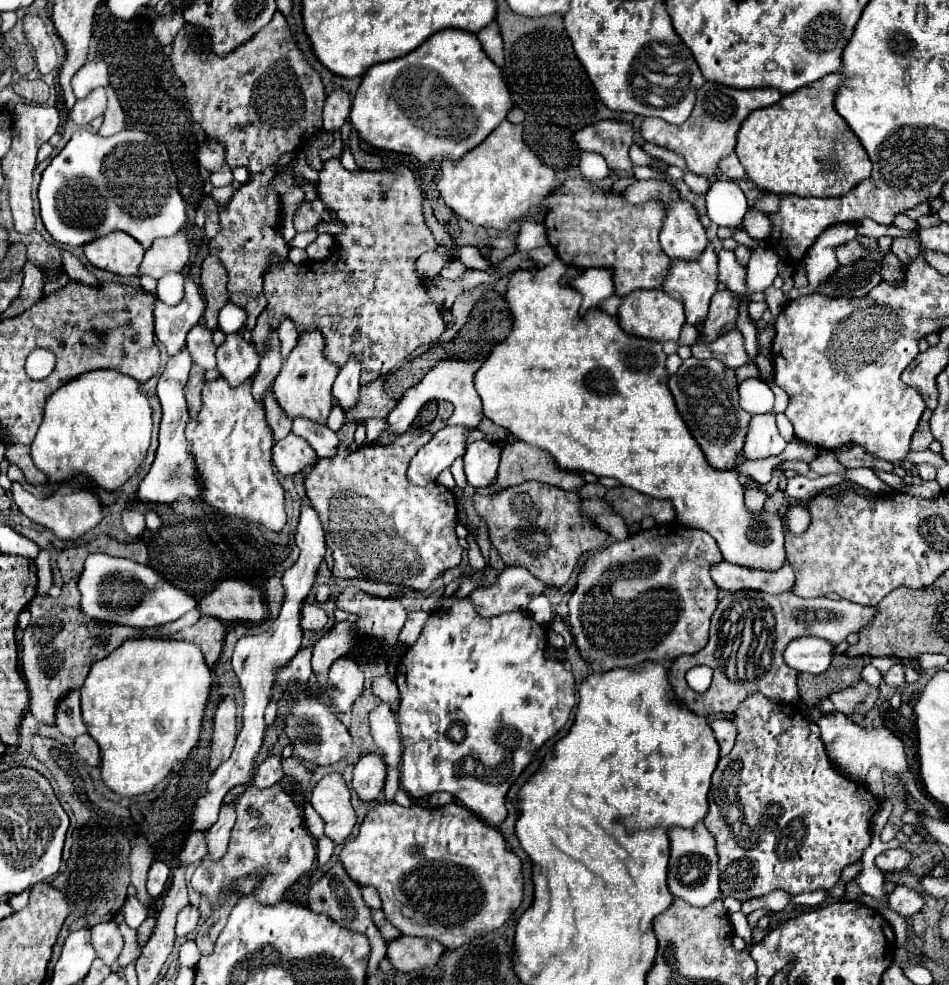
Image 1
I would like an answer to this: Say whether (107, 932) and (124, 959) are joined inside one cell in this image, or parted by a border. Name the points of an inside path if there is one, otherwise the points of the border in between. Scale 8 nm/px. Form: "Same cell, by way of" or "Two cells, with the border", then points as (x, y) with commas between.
Two cells, with the border (117, 961), (119, 959), (119, 956), (121, 955), (124, 946), (124, 940), (122, 934), (120, 933), (118, 925)

